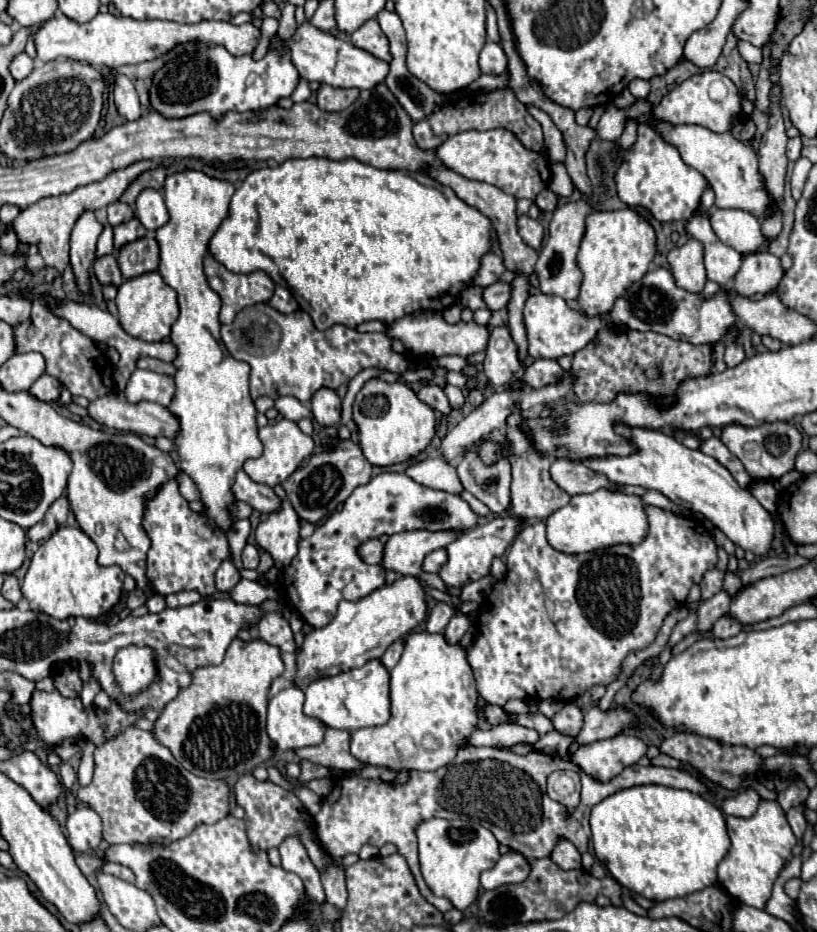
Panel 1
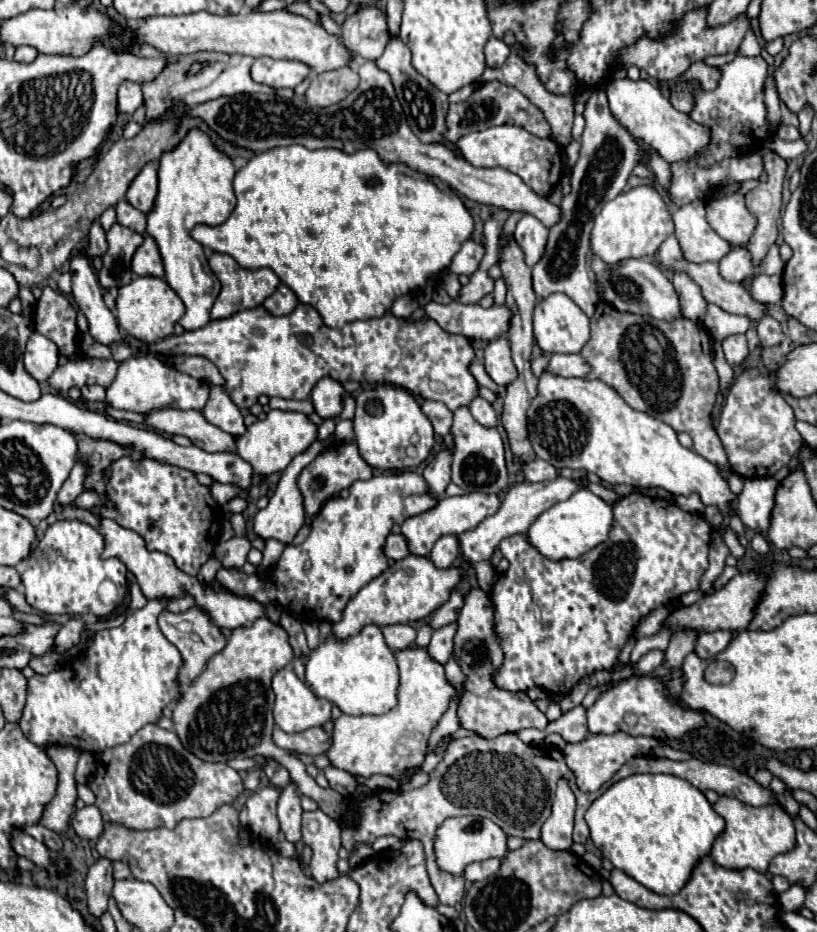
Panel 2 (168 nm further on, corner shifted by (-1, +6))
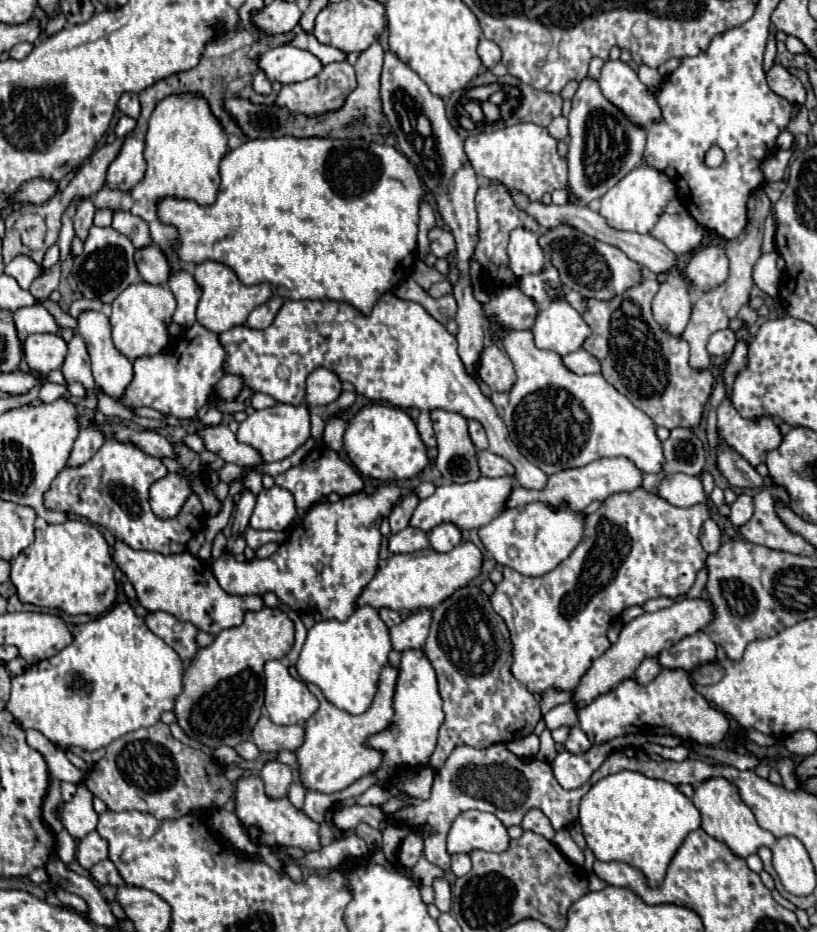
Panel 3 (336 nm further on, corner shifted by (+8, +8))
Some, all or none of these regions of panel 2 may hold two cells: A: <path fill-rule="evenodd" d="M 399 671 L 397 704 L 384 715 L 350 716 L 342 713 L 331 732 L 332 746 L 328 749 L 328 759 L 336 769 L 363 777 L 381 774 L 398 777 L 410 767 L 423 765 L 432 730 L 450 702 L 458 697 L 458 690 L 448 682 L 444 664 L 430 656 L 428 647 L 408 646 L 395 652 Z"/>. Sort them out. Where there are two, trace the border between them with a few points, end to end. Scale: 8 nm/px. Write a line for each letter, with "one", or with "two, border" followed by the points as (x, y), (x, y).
A: one

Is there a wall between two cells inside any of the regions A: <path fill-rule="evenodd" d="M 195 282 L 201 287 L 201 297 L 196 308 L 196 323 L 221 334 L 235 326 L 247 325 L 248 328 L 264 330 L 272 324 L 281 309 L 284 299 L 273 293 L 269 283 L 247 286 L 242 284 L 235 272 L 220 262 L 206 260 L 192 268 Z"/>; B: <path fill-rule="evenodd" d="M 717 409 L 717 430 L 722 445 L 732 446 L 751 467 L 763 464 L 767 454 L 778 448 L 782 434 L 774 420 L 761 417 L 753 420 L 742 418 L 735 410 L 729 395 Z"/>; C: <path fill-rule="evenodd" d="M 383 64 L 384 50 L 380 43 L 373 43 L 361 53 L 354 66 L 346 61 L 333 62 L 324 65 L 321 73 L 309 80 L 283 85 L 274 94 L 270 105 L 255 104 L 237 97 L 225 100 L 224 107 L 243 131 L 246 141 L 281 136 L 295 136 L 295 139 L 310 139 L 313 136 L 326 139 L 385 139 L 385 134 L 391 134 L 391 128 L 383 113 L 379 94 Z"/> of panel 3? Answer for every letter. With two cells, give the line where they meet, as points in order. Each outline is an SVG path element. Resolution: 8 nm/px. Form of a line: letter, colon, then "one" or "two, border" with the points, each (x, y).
A: two, border (274, 294), (263, 303), (257, 305), (248, 314), (244, 322), (245, 324)
B: one
C: two, border (354, 66), (355, 87), (340, 108), (308, 116), (292, 113), (272, 102)

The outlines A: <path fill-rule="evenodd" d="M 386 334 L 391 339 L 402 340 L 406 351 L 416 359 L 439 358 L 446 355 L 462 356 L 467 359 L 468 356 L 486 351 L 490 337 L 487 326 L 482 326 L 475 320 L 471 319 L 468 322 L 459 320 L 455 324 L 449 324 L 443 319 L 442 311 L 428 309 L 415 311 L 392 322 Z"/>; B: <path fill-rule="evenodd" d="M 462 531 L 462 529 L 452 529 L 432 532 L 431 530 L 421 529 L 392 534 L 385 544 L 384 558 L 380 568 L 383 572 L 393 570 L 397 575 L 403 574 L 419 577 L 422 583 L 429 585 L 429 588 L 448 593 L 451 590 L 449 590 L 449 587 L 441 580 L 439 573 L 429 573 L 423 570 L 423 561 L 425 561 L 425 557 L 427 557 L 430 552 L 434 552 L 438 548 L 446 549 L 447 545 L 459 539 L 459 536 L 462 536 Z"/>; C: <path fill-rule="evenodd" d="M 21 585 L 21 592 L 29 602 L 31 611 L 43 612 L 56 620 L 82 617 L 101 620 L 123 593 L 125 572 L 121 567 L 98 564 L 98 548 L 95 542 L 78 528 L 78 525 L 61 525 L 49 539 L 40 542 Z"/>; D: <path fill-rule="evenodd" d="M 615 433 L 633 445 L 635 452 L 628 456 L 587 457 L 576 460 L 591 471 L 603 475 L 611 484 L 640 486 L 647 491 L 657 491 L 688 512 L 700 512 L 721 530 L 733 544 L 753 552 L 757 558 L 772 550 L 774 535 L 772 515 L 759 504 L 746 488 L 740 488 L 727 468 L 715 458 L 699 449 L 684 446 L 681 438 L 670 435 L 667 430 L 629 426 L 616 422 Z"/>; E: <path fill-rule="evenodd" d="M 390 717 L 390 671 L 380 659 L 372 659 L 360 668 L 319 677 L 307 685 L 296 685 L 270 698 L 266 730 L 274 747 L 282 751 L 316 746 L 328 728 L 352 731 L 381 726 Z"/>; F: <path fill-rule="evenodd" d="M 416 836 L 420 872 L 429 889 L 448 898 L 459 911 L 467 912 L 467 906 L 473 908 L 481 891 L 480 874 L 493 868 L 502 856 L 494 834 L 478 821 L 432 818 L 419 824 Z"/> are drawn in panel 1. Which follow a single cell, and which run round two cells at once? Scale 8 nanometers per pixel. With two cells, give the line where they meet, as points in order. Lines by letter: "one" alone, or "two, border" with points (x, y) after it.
A: one
B: one
C: one
D: one
E: two, border (303, 686), (301, 688), (303, 691), (303, 711), (311, 717), (317, 717), (328, 726)
F: one

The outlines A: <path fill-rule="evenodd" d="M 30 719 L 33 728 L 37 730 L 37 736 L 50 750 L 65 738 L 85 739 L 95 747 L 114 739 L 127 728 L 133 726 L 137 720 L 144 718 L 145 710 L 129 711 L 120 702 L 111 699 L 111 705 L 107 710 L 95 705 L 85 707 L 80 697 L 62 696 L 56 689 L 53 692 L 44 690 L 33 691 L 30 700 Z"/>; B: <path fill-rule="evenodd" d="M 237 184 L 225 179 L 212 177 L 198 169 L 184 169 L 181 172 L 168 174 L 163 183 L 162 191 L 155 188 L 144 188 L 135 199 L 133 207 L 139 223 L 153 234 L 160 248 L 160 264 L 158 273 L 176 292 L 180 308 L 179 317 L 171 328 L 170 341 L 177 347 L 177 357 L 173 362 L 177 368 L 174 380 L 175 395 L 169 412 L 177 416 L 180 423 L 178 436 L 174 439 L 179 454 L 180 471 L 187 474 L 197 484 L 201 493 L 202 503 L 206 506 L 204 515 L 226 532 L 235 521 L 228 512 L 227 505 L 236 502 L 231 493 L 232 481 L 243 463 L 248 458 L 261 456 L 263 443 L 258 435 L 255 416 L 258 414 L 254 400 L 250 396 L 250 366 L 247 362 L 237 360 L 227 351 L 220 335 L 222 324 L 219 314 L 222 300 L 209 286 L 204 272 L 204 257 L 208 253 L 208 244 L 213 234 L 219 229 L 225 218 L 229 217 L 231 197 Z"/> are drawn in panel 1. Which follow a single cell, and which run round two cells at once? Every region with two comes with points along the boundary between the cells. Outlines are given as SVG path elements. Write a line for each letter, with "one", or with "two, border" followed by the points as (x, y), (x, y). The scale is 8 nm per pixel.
A: one
B: two, border (162, 191), (163, 202), (167, 210), (167, 220), (153, 233)

